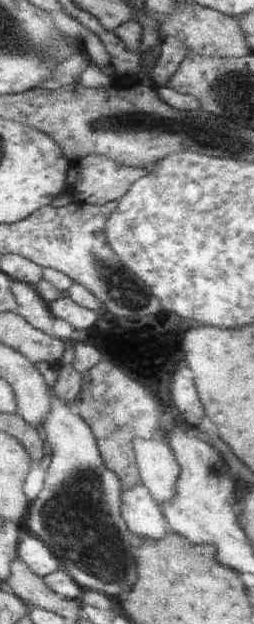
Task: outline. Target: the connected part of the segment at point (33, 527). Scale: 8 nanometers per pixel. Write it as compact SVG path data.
M48 385L47 387L48 391L50 391L50 407L45 413L41 424L46 430L46 441L48 441L48 443L44 443L44 453L50 454L51 462L46 470L46 479L44 479L42 491L40 491L38 497L36 497L36 501L28 507L28 529L31 531L30 534L36 535L36 537L44 542L44 545L52 551L55 558L60 562L61 569L66 570L71 575L71 578L83 588L84 591L96 590L113 598L116 597L116 595L120 595L122 591L130 591L132 585L136 583L136 557L138 557L138 551L136 551L136 547L132 544L134 535L129 531L126 522L121 516L121 479L116 476L114 472L111 472L110 469L104 467L103 459L100 459L100 451L98 451L98 445L96 445L94 434L90 427L88 427L88 424L82 419L82 416L76 411L75 403L68 403L67 401L60 399L54 392L52 392L53 387Z

